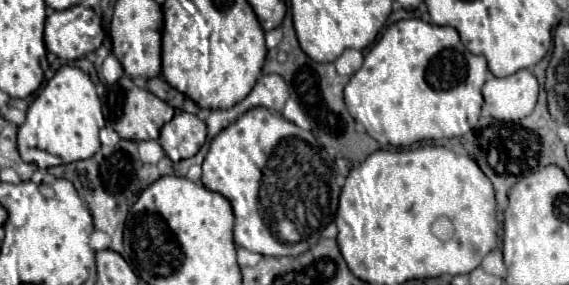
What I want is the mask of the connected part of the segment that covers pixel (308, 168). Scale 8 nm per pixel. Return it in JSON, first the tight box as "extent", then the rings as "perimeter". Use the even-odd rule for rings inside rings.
{"extent":[203,107,339,267],"perimeter":[[[263,107],[249,109],[213,139],[203,161],[203,185],[227,197],[233,207],[233,237],[241,267],[257,265],[261,255],[281,257],[307,251],[315,245],[325,221],[335,219],[339,199],[333,161],[313,133]],[[283,219],[293,223],[299,241],[291,243],[279,237],[277,225]]]}

